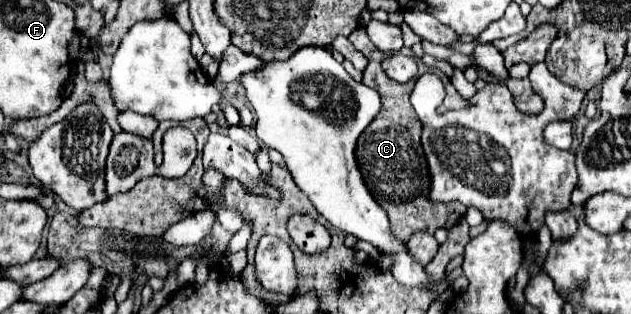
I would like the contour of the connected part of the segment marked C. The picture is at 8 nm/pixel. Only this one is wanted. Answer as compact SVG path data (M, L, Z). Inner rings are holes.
M358 27L350 35L350 41L354 43L356 49L360 49L370 59L368 67L364 69L362 81L374 87L382 97L380 115L376 115L376 119L366 127L364 135L360 135L358 139L356 159L370 193L388 213L392 235L396 235L396 239L400 239L402 243L408 243L408 239L418 231L434 233L438 227L450 229L464 215L466 207L460 203L432 203L426 199L426 193L430 187L430 175L428 175L426 159L420 145L422 125L414 113L414 107L410 105L410 93L414 89L416 79L408 83L398 83L390 79L386 71L380 67L388 55L380 53L374 47L374 43L368 39L362 27Z

